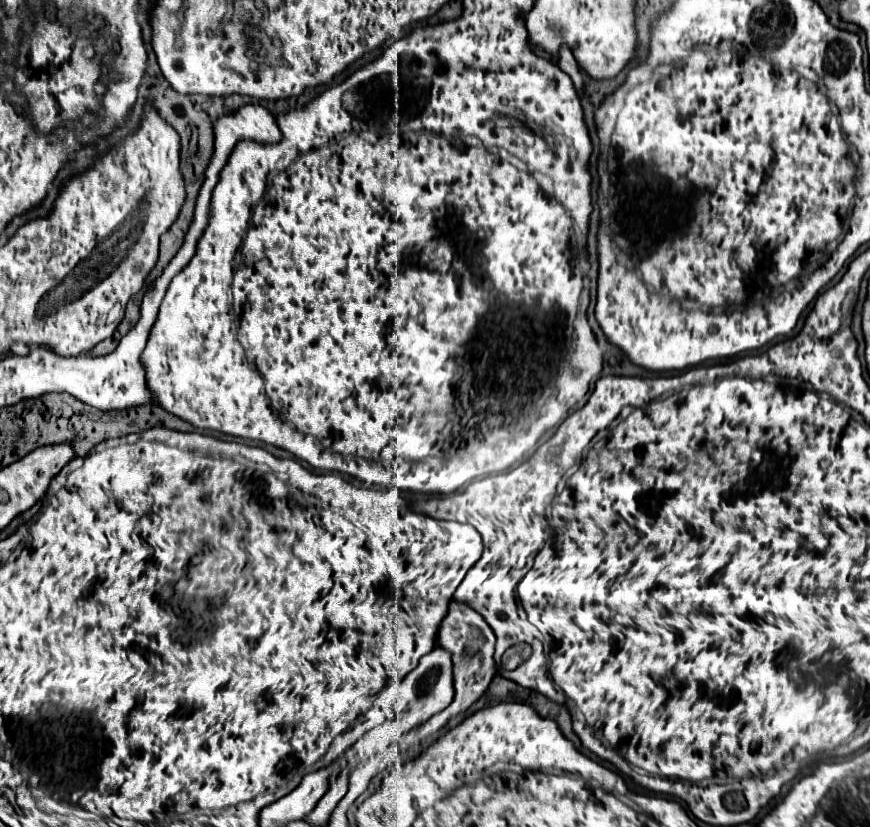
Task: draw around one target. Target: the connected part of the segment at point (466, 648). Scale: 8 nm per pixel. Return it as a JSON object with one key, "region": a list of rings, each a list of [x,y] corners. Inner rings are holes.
{"region":[[[456,599],[450,601],[448,613],[440,621],[440,627],[438,627],[438,639],[440,639],[440,647],[444,647],[452,653],[456,695],[454,695],[454,701],[444,711],[436,713],[428,723],[424,721],[422,725],[418,725],[416,731],[410,731],[408,735],[404,735],[404,747],[420,745],[428,735],[438,733],[452,717],[456,717],[460,711],[466,711],[474,701],[478,701],[482,697],[482,693],[488,689],[492,677],[496,675],[496,665],[494,665],[494,657],[492,657],[496,637],[494,637],[490,625],[484,621],[484,617],[480,613],[476,613],[470,605],[460,603]]]}

